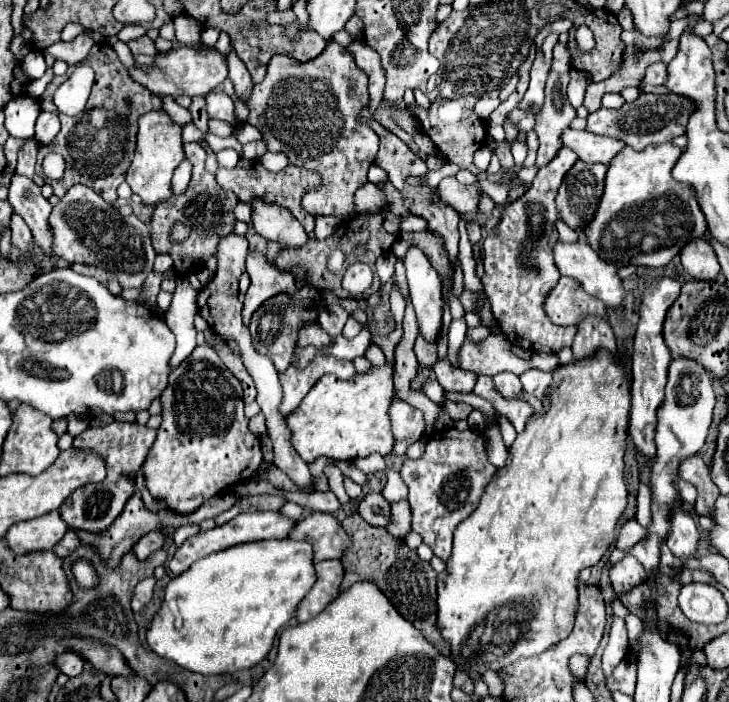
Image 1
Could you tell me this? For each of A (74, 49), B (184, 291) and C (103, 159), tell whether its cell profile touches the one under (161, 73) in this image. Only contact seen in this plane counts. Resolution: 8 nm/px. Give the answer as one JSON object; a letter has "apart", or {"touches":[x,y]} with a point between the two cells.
{"A":"apart","B":"apart","C":{"touches":[141,84]}}

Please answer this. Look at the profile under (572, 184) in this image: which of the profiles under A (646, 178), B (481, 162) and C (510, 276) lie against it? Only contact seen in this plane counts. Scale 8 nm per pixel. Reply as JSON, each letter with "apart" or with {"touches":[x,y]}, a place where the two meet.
{"A":{"touches":[599,201]},"B":"apart","C":{"touches":[562,182]}}

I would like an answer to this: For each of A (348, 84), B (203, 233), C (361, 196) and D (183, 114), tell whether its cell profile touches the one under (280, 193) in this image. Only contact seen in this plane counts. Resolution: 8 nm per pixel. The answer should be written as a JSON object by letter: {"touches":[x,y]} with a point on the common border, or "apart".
{"A":{"touches":[309,190]},"B":{"touches":[224,189]},"C":"apart","D":"apart"}

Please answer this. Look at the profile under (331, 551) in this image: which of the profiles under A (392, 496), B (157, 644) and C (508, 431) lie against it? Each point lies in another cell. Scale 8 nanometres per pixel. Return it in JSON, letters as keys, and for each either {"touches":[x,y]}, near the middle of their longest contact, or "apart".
{"A":"apart","B":{"touches":[308,543]},"C":"apart"}

